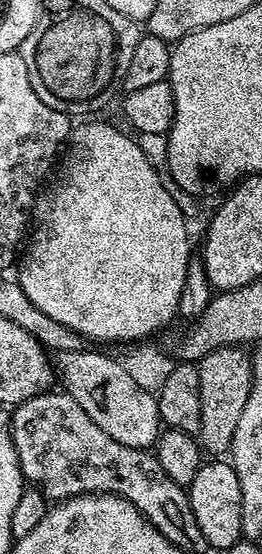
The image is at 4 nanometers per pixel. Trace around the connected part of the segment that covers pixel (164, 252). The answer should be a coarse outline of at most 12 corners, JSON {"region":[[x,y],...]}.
{"region":[[73,128],[16,280],[87,341],[177,313],[182,207],[133,134]]}

